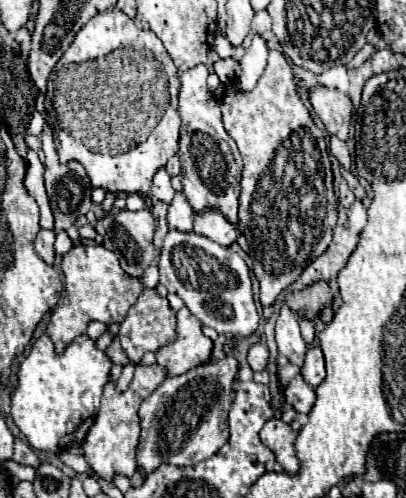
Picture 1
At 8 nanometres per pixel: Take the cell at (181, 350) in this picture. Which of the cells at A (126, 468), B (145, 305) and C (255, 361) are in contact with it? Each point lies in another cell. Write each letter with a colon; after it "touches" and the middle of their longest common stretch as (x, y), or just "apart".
A: touches (163, 367)
B: touches (174, 337)
C: apart

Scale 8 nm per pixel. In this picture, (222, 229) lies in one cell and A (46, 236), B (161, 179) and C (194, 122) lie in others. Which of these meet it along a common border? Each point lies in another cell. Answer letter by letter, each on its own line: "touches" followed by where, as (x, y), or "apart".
A: apart
B: apart
C: touches (222, 214)

